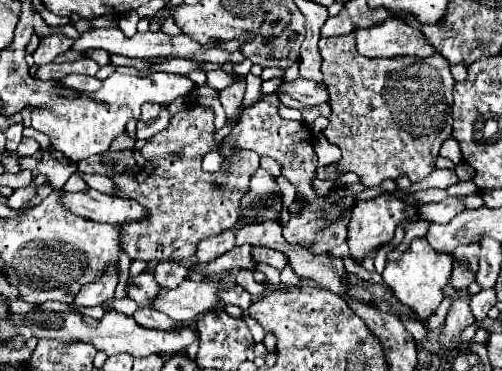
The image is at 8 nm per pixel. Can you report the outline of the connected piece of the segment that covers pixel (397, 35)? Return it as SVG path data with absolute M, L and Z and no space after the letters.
M387 20L381 26L357 30L357 48L363 56L433 56L437 50L429 46L421 30L407 26L403 20Z

